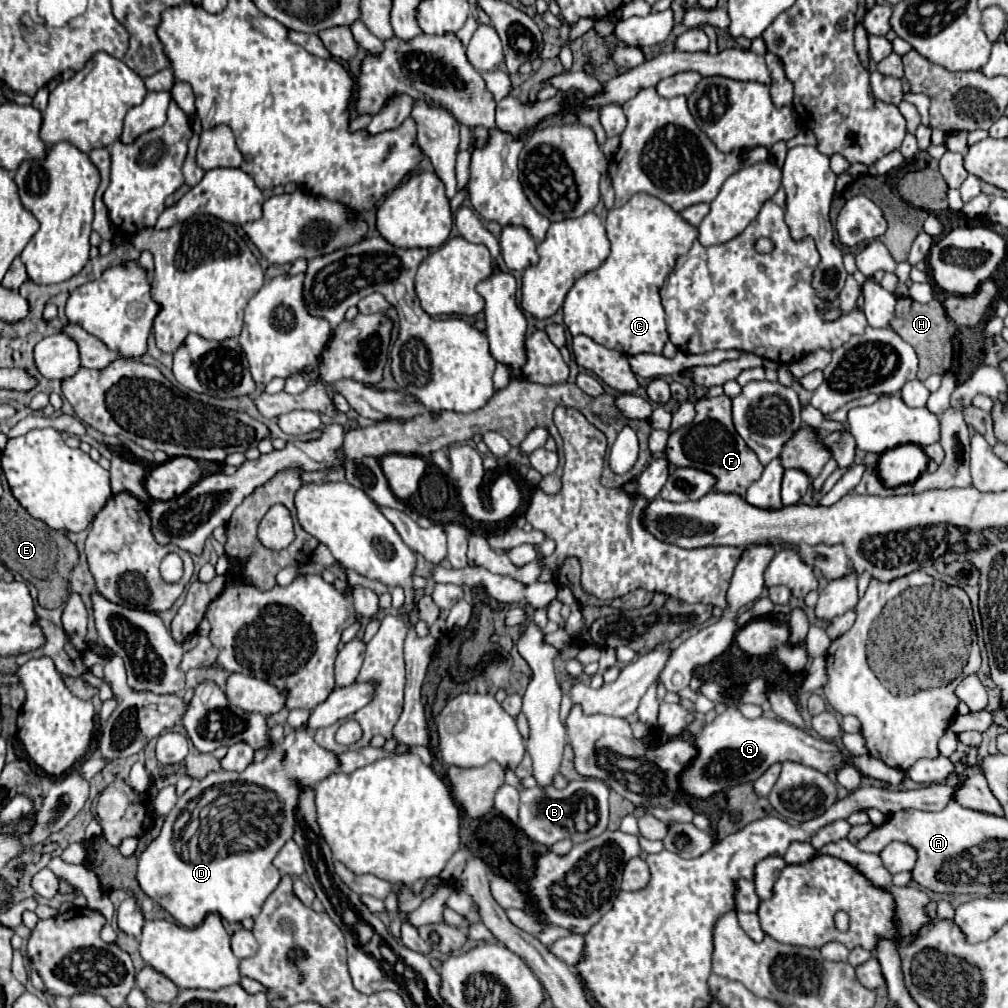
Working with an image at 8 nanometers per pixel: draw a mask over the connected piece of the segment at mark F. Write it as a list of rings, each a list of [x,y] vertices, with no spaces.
[[[726,394],[696,402],[696,418],[688,426],[670,434],[666,458],[674,466],[690,466],[712,472],[718,478],[714,490],[734,492],[740,496],[746,494],[748,486],[756,482],[764,470],[758,456],[736,434],[732,424],[732,400]]]

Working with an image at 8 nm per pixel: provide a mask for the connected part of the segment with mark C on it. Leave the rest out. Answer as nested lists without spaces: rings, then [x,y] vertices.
[[[634,194],[624,206],[608,212],[606,234],[612,244],[610,256],[600,268],[574,282],[564,302],[564,324],[572,336],[584,334],[596,344],[626,356],[642,352],[662,354],[668,332],[658,290],[672,272],[676,258],[692,248],[692,242],[698,238],[698,228],[684,222],[660,198]]]

